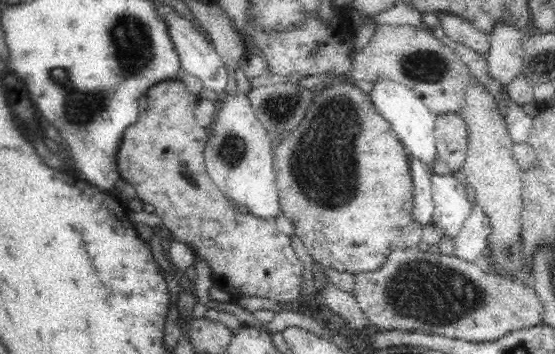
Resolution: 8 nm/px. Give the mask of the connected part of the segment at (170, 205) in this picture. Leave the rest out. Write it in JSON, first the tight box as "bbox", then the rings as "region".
{"bbox":[116,80,304,303],"region":[[[164,80],[144,93],[144,110],[137,120],[124,131],[118,151],[116,165],[119,177],[130,183],[143,203],[154,205],[160,217],[160,227],[165,228],[176,239],[185,243],[204,260],[212,272],[213,285],[232,295],[260,297],[282,303],[292,303],[304,298],[304,264],[290,246],[290,236],[280,233],[275,218],[264,219],[250,213],[244,215],[210,180],[205,170],[203,149],[208,139],[208,130],[197,121],[195,109],[199,100],[181,80]]]}

